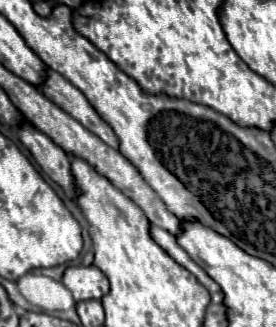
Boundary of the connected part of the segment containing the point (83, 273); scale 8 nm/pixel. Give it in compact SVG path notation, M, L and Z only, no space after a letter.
M94 265L68 267L62 275L62 283L76 301L100 299L104 293L108 293L108 277Z

